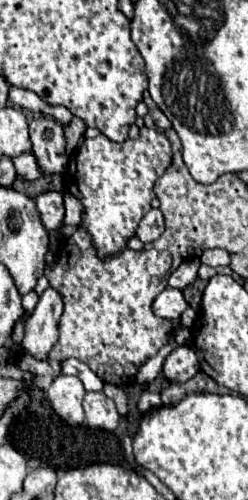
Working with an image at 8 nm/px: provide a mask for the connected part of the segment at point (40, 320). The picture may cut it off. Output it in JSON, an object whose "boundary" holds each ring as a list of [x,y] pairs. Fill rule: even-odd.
{"boundary":[[[48,288],[40,300],[36,310],[28,320],[24,320],[24,340],[22,348],[28,350],[34,358],[46,360],[50,348],[58,341],[58,323],[62,316],[62,298],[54,288]]]}

